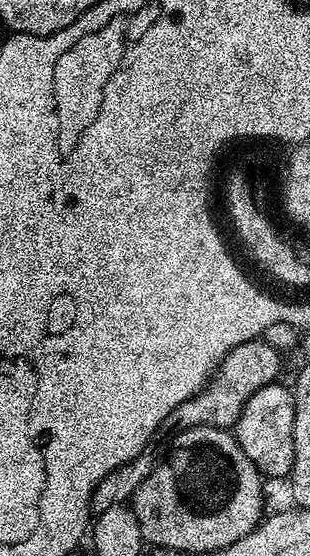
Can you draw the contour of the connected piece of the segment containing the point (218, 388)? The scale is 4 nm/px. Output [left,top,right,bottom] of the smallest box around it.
[183,339,283,430]

